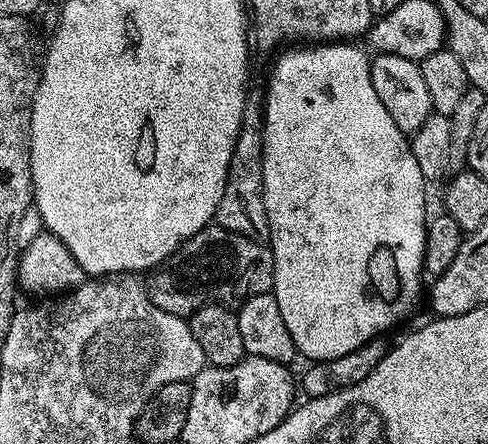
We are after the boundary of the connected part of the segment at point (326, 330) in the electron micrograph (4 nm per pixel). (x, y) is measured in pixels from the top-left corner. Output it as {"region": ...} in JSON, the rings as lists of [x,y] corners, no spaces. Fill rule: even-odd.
{"region":[[[321,42],[316,46],[289,46],[280,53],[281,57],[273,64],[273,69],[269,72],[269,85],[263,91],[263,123],[261,125],[261,158],[263,162],[263,202],[267,210],[267,218],[269,219],[269,239],[267,241],[269,249],[273,252],[273,265],[275,266],[275,274],[273,275],[273,296],[279,302],[279,311],[283,314],[283,322],[287,322],[287,330],[291,334],[291,338],[295,342],[298,353],[306,361],[326,360],[327,358],[343,358],[343,354],[351,354],[351,350],[359,350],[359,346],[363,346],[367,342],[384,337],[385,331],[392,324],[397,324],[400,320],[405,320],[413,312],[413,307],[417,303],[422,303],[423,288],[421,292],[421,276],[423,277],[423,269],[425,267],[425,225],[427,223],[427,215],[425,216],[425,187],[427,181],[423,170],[419,170],[419,162],[415,158],[410,141],[407,139],[406,133],[399,130],[399,126],[395,126],[395,122],[391,119],[391,114],[387,114],[387,110],[383,110],[383,102],[379,102],[379,94],[375,94],[375,86],[371,86],[371,74],[369,73],[370,53],[365,53],[357,42]]]}

